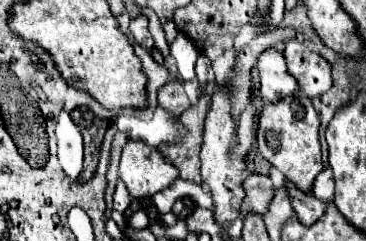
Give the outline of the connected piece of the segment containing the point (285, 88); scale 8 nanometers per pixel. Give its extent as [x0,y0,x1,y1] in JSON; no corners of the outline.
[258,48,298,102]

